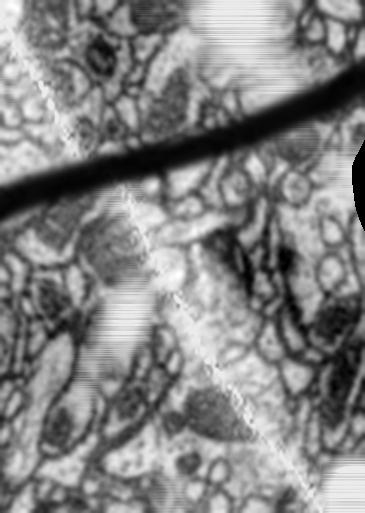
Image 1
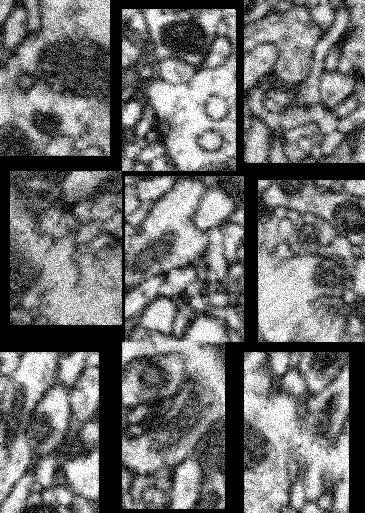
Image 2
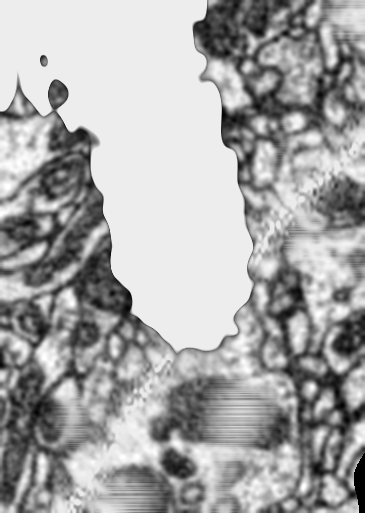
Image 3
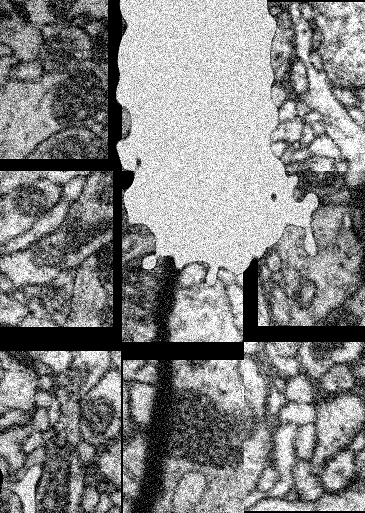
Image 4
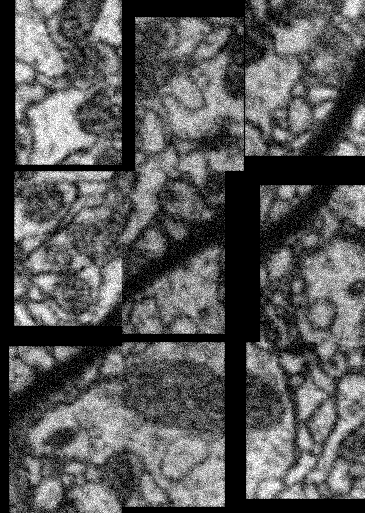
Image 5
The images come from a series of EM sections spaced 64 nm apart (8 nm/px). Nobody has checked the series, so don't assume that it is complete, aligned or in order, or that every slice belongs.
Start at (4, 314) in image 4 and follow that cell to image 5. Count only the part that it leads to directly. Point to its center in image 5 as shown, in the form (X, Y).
(39, 311)

